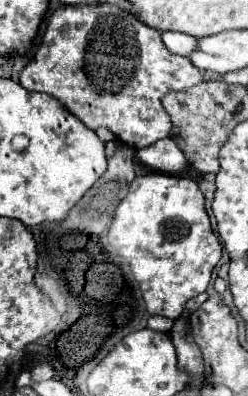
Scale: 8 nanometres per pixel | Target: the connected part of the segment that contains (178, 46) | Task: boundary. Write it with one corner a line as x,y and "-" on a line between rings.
165,31
161,33
161,39
165,43
165,47
175,53
175,55
189,55
197,49
197,41
191,35
185,33
173,33
173,31

